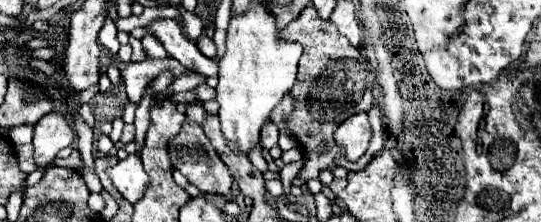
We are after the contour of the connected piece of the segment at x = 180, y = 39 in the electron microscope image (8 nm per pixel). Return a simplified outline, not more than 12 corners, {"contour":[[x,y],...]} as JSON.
{"contour":[[158,18],[136,28],[142,40],[152,34],[180,64],[216,76],[218,64],[200,54],[178,20]]}

